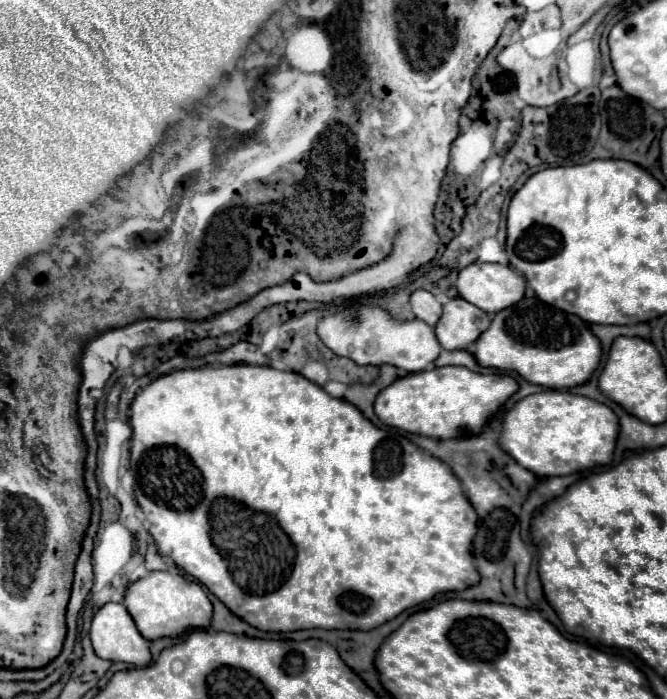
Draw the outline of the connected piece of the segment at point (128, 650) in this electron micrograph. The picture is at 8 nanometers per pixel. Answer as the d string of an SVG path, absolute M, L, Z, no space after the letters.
M105 603L97 611L97 615L93 617L93 623L91 623L91 643L93 643L95 653L101 659L123 661L123 663L131 663L131 665L137 665L137 667L145 667L151 661L149 641L141 637L141 633L135 627L133 617L129 615L129 611L123 603Z

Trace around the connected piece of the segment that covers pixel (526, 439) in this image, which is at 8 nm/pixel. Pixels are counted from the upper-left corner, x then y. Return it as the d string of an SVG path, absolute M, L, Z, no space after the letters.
M543 391L515 403L503 423L501 447L537 477L571 475L609 465L619 437L619 417L599 401L569 391Z

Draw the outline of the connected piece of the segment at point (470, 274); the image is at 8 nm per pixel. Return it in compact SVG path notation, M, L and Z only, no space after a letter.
M473 263L465 269L461 269L459 279L455 283L459 295L473 303L475 307L487 311L487 313L499 313L515 303L519 303L525 295L527 281L523 275L519 275L515 269L509 265L499 265L499 263Z

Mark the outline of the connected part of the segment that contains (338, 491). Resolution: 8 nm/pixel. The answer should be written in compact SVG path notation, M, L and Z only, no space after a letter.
M223 365L175 371L149 383L131 403L131 467L137 477L137 501L149 521L159 553L171 557L179 569L203 583L231 613L261 631L291 633L301 629L359 629L371 631L405 609L431 601L439 593L463 591L479 583L471 545L477 533L477 515L451 467L413 445L395 429L375 427L345 399L335 399L299 373L277 371L265 365Z

